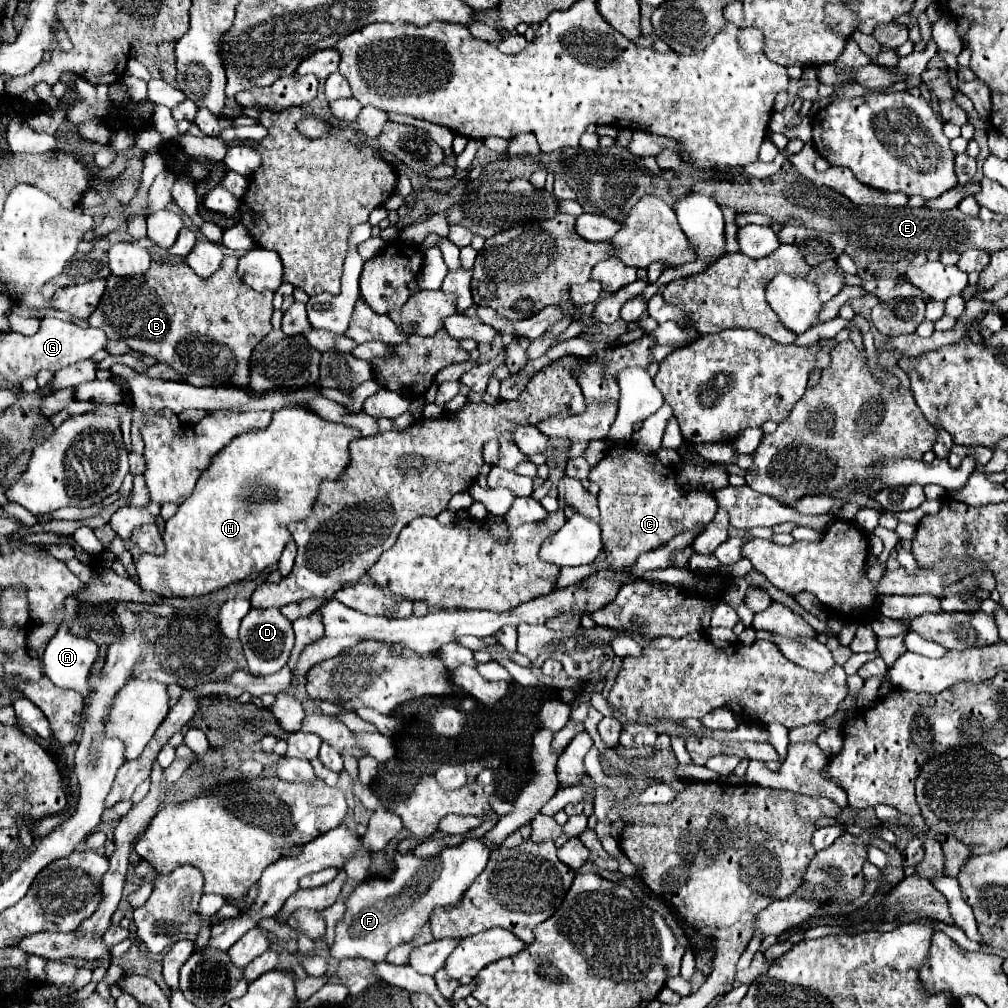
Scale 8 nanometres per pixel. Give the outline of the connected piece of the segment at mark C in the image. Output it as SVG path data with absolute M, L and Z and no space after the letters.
M630 442L614 444L604 460L590 470L588 478L600 486L602 540L606 542L606 560L614 570L628 570L638 560L638 554L664 546L682 530L694 530L694 526L704 528L718 510L710 492L684 494L670 466L662 464L654 454L638 452Z

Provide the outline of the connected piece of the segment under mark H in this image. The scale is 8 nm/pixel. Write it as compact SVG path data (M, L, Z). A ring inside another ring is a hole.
M286 406L272 414L272 422L266 430L254 430L234 438L212 458L208 470L200 474L192 496L180 504L178 512L166 521L162 536L166 552L160 556L140 556L136 564L140 586L166 598L200 596L220 590L232 582L240 582L246 576L276 564L284 546L292 540L288 524L296 522L296 518L298 522L308 518L318 498L320 484L344 474L350 464L348 444L360 436L360 430L328 422L304 406Z

